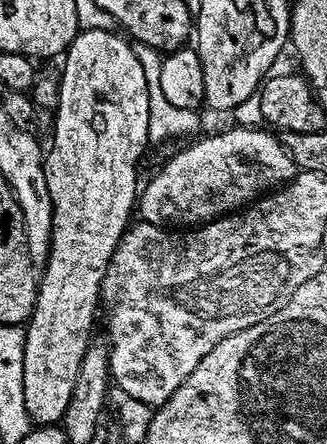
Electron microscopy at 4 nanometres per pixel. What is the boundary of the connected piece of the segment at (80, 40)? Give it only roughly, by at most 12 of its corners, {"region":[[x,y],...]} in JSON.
{"region":[[80,31],[43,166],[51,247],[25,407],[62,422],[137,205],[149,93],[132,42]]}

